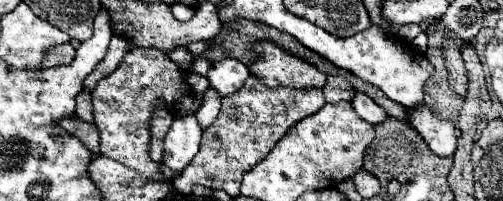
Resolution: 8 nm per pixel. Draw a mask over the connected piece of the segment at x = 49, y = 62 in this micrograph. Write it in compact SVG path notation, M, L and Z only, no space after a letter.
M59 44L59 46L45 52L41 68L55 68L61 64L69 64L71 60L73 60L73 46L71 44Z

